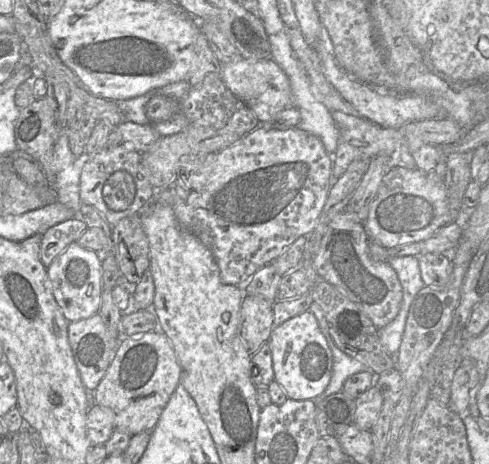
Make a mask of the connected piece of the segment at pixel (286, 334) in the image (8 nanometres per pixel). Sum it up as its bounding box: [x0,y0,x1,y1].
[268,310,333,401]

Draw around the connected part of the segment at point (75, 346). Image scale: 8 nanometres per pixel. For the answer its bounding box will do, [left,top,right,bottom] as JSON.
[68,312,119,392]

